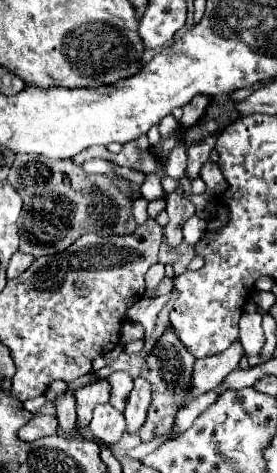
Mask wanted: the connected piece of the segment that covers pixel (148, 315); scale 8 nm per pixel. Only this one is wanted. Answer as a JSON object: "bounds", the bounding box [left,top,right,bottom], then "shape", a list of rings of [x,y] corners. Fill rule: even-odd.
{"bounds":[125,297,169,335],"shape":[[[157,297],[157,299],[139,299],[137,303],[133,303],[127,313],[125,319],[133,321],[133,323],[141,323],[145,327],[145,335],[149,335],[155,327],[155,319],[157,313],[161,311],[161,307],[167,303],[169,297]]]}

